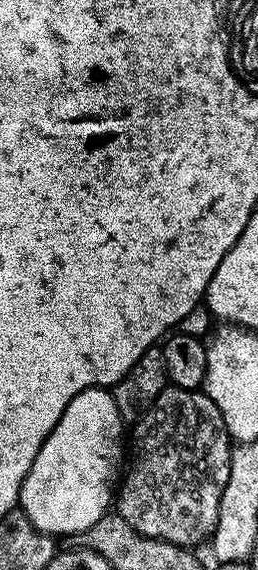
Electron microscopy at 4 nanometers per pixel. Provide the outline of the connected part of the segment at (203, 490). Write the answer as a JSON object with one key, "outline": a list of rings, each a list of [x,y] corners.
{"outline":[[[172,384],[155,400],[151,407],[132,427],[133,459],[125,474],[125,483],[120,483],[115,494],[116,513],[122,514],[131,524],[148,538],[158,538],[176,546],[196,547],[196,542],[212,539],[217,528],[220,498],[227,487],[231,472],[231,456],[235,447],[219,408],[201,390],[188,390]]]}

